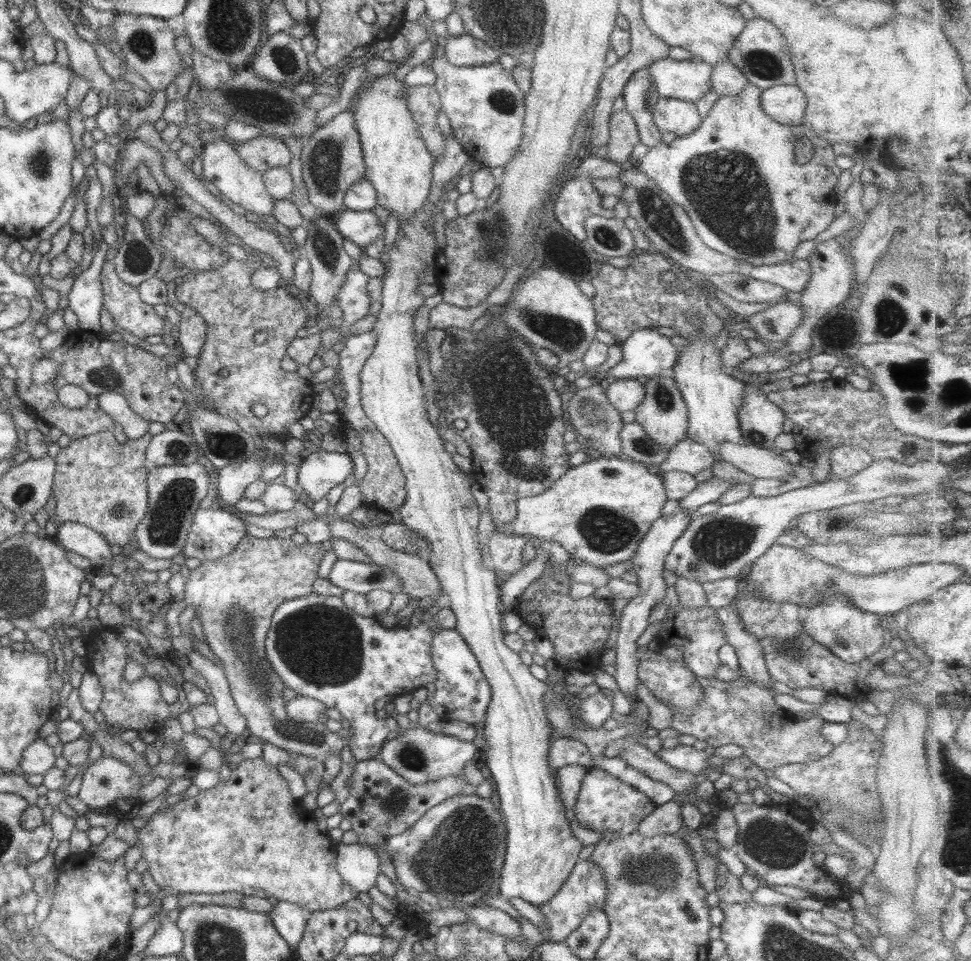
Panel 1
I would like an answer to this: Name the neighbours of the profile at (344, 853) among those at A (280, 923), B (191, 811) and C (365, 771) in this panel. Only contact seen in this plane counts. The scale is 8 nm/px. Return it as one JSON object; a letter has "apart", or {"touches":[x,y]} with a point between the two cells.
{"A":"apart","B":{"touches":[338,875]},"C":{"touches":[362,844]}}

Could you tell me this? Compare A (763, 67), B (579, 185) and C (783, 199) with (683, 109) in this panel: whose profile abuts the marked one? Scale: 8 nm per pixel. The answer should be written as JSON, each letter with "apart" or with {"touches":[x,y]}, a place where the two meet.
{"A":"apart","B":"apart","C":{"touches":[690,131]}}

